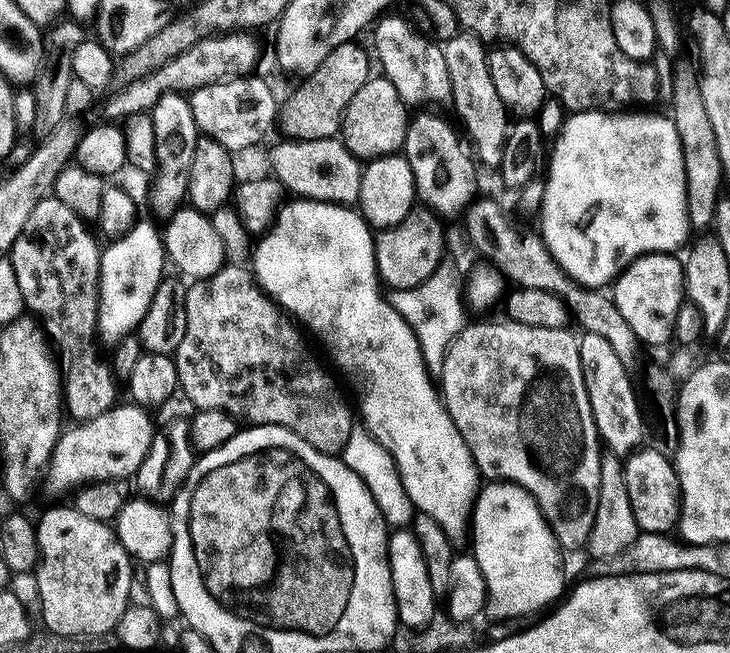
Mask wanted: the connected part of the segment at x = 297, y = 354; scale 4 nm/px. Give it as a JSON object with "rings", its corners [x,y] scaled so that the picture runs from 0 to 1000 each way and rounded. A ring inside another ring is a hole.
{"rings":[[[308,403],[305,410],[299,412],[292,423],[284,423],[281,429],[271,429],[256,436],[252,450],[252,473],[255,475],[255,511],[249,511],[249,524],[244,524],[244,536],[238,542],[241,554],[241,587],[245,599],[252,600],[252,606],[260,617],[268,619],[270,626],[277,625],[305,625],[308,631],[322,637],[325,645],[338,646],[341,651],[368,649],[370,652],[386,652],[408,671],[425,677],[437,692],[460,695],[470,688],[471,680],[479,671],[485,654],[485,631],[477,626],[477,619],[471,614],[468,602],[460,596],[460,588],[455,583],[455,576],[444,564],[437,564],[427,553],[427,545],[422,541],[422,533],[416,528],[416,521],[400,502],[389,502],[388,490],[373,475],[374,467],[366,458],[359,456],[358,449],[347,438],[342,423],[330,406]]]}

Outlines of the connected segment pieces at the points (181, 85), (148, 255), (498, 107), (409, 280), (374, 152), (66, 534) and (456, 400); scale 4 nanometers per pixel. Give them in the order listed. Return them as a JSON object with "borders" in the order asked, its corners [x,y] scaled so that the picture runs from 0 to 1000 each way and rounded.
{"borders":[[[[327,47],[281,54],[271,60],[268,67],[249,77],[237,92],[193,115],[193,123],[181,123],[171,135],[162,136],[144,156],[141,182],[148,187],[164,187],[190,172],[203,172],[214,159],[219,142],[226,138],[262,144],[267,135],[296,129],[300,123],[310,123],[321,116],[340,116],[347,109],[342,55],[330,52]]],[[[188,335],[175,355],[155,366],[137,387],[137,479],[132,482],[132,499],[138,522],[144,521],[148,530],[156,530],[168,515],[177,515],[190,504],[195,487],[211,456],[211,444],[216,444],[221,429],[226,427],[227,387],[222,355],[212,349],[203,337]]],[[[626,52],[619,61],[608,61],[605,75],[619,133],[616,159],[625,164],[625,172],[630,176],[638,208],[641,201],[640,213],[649,228],[651,243],[662,256],[664,251],[666,256],[679,260],[688,248],[690,219],[697,205],[699,173],[688,150],[682,150],[682,138],[677,138],[677,126],[668,106],[668,80],[662,70],[664,72],[656,55]]],[[[566,315],[562,328],[556,328],[556,334],[551,334],[548,343],[514,357],[515,421],[533,443],[566,441],[584,432],[584,426],[589,426],[589,420],[595,420],[595,413],[611,392],[608,349],[603,343],[607,343],[604,332],[599,331],[592,320]]],[[[525,113],[511,115],[496,132],[496,138],[479,150],[479,162],[474,162],[468,191],[471,222],[499,248],[512,245],[516,239],[547,234],[553,225],[560,182],[560,161],[547,147],[540,127]]],[[[101,775],[66,778],[48,798],[52,862],[47,881],[55,911],[53,936],[60,936],[60,956],[67,969],[79,974],[133,974],[153,968],[178,928],[181,868],[184,859],[159,828],[159,816],[141,796],[118,793]]],[[[700,493],[690,496],[647,496],[637,495],[636,504],[616,524],[608,538],[608,553],[600,565],[600,599],[608,625],[616,634],[627,665],[638,677],[652,711],[652,721],[668,738],[700,738],[715,744],[729,758],[732,769],[745,789],[753,812],[762,819],[762,830],[768,841],[799,841],[808,824],[808,812],[814,806],[814,787],[819,781],[819,744],[822,743],[822,701],[825,675],[816,662],[814,634],[808,628],[808,609],[803,603],[803,585],[797,579],[797,554],[795,553],[795,522],[790,510],[778,508],[777,501],[749,502],[748,499],[715,499]]]]}

